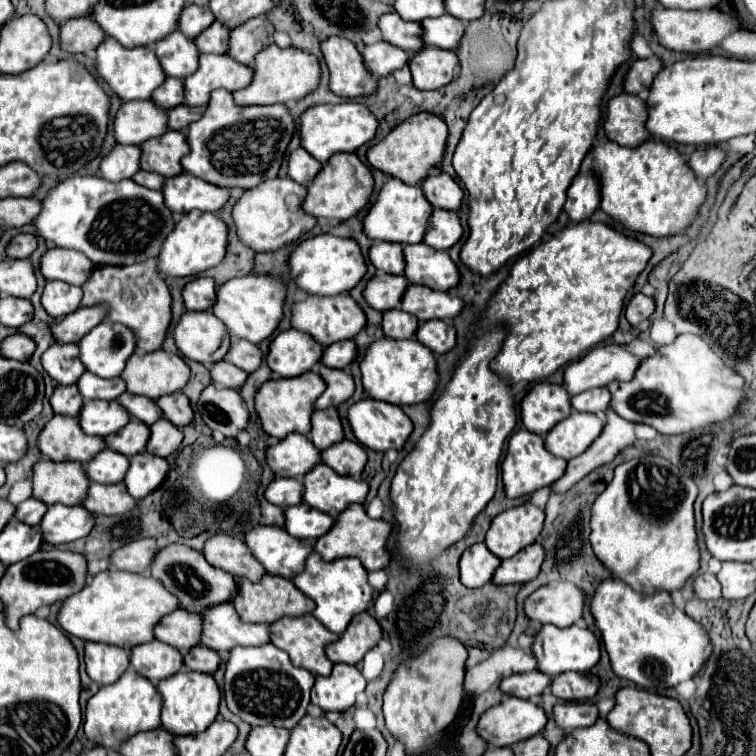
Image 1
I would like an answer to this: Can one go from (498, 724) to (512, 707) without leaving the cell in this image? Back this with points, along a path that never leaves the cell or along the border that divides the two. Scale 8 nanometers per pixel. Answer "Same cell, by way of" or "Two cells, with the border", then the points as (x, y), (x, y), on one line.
Same cell, by way of (504, 715)

